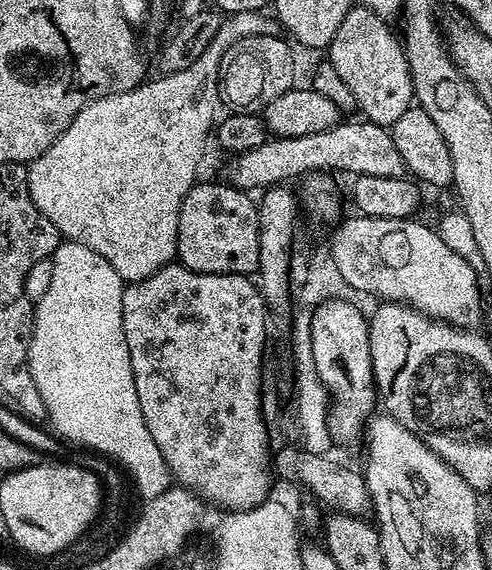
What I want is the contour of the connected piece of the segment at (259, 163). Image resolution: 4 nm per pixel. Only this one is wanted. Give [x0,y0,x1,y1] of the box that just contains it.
[223,119,404,191]

